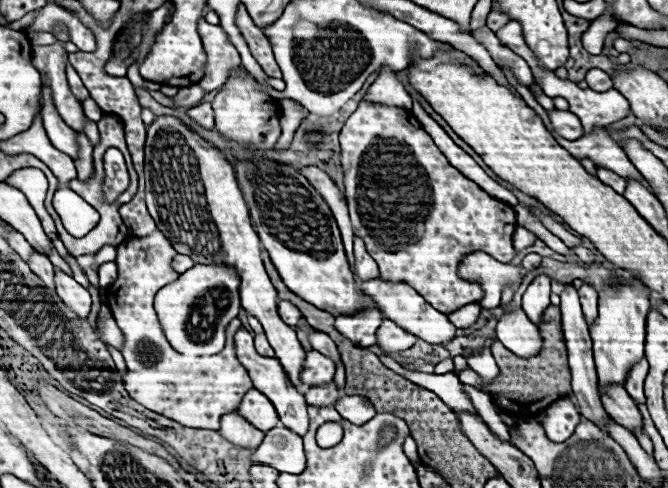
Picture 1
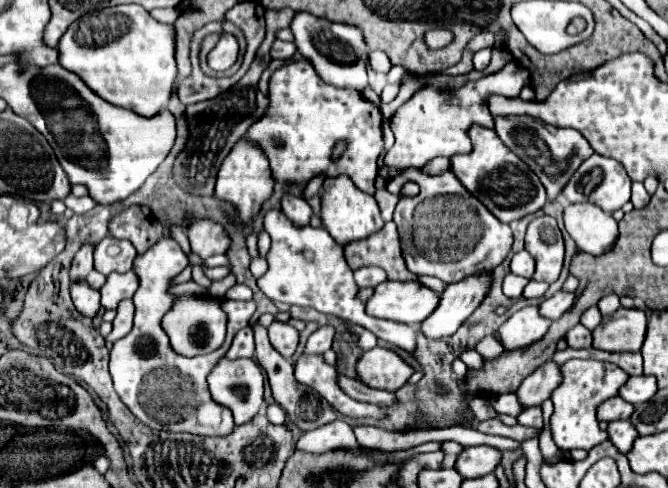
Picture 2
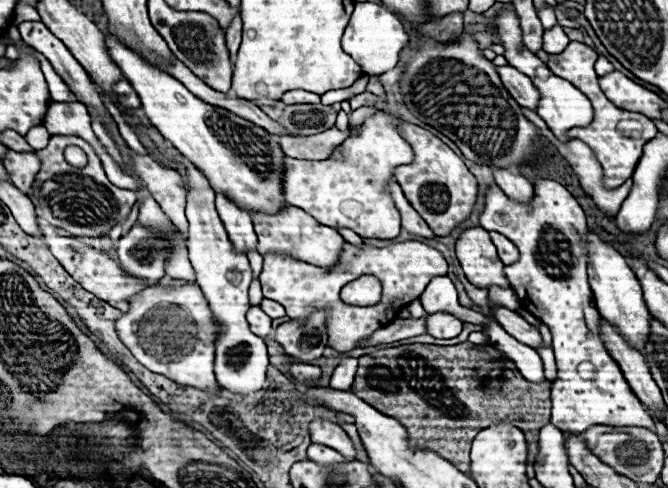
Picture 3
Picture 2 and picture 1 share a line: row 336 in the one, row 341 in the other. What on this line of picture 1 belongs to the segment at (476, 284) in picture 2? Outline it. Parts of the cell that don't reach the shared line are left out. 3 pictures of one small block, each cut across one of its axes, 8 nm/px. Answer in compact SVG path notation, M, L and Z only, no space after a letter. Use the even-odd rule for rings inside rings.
M378 276L378 278L372 278L368 282L362 282L362 290L372 300L376 300L376 306L382 310L384 318L394 320L396 324L400 324L408 332L416 334L420 340L426 340L430 344L444 344L456 336L456 326L452 326L448 322L448 316L440 314L438 310L428 306L428 302L424 302L424 298L420 298L420 294L416 294L416 290L412 290L412 286L404 286L404 282L400 282L400 284L398 282L396 284L384 282Z

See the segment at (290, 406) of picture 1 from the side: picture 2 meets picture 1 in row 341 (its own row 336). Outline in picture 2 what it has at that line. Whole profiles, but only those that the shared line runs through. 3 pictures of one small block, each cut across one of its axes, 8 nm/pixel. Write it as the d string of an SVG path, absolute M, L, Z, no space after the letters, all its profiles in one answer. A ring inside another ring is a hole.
M242 328L234 336L234 342L232 342L230 350L226 352L226 358L230 358L230 360L252 358L252 354L254 354L254 334L252 334L252 328Z

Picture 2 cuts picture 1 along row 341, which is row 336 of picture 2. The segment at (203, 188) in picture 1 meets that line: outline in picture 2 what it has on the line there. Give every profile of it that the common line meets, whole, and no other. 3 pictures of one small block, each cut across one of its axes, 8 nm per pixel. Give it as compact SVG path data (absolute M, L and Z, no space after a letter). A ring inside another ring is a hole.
M274 320L268 326L268 338L270 344L284 356L284 358L292 358L296 346L298 346L298 330L294 326L290 326L288 322L280 322Z

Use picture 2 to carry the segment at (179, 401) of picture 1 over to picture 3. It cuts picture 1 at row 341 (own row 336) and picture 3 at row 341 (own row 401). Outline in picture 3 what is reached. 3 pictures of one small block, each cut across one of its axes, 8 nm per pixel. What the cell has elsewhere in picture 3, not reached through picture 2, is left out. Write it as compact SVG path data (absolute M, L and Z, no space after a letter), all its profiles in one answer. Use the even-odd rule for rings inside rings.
M164 276L156 282L156 286L148 286L128 300L130 310L116 320L118 338L134 354L134 358L154 374L162 374L180 386L218 394L212 370L218 328L212 322L208 302L202 298L196 284L174 286L172 282L174 280L170 276Z

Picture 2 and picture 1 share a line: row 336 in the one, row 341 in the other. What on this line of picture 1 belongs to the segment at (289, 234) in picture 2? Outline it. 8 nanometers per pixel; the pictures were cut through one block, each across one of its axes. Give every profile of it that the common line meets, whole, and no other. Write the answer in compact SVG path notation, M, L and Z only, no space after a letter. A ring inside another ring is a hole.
M392 320L382 322L382 326L376 332L376 338L378 338L378 346L382 348L384 354L408 350L418 340L414 334L408 334L408 330L396 326L396 322L392 322Z

